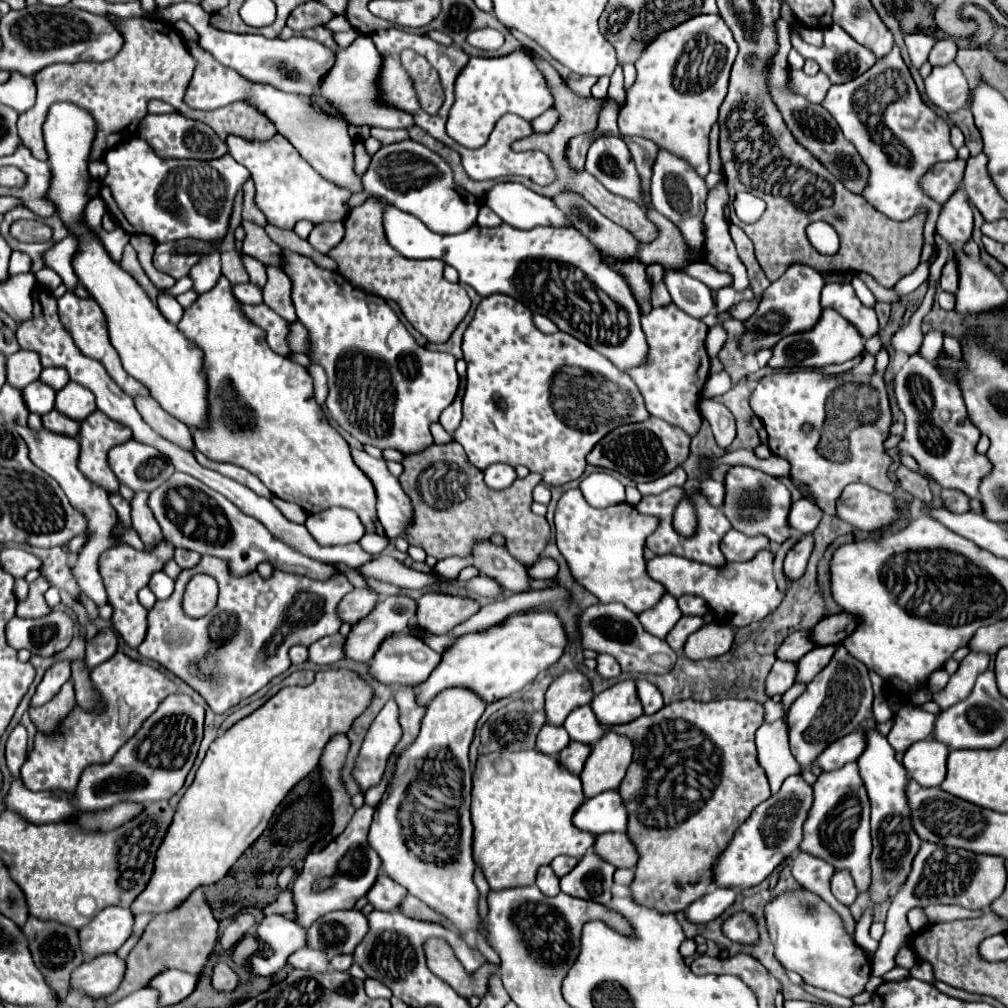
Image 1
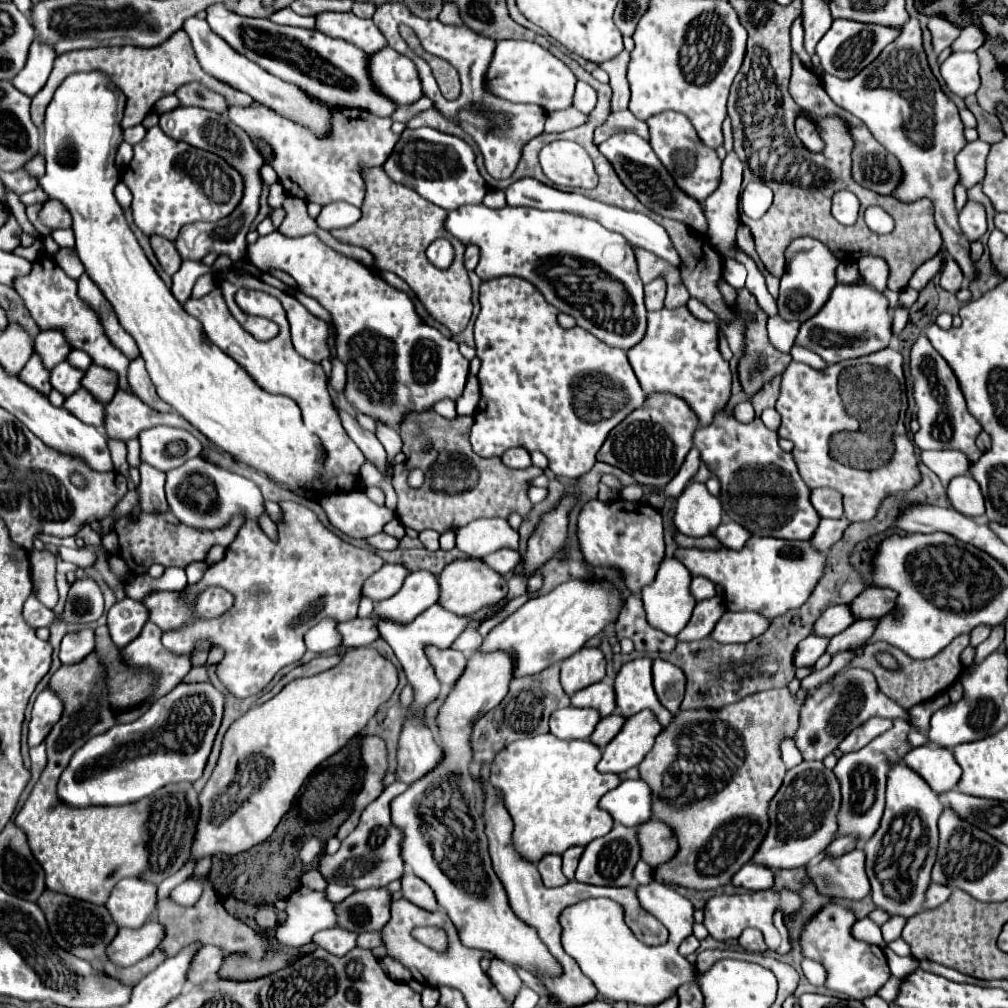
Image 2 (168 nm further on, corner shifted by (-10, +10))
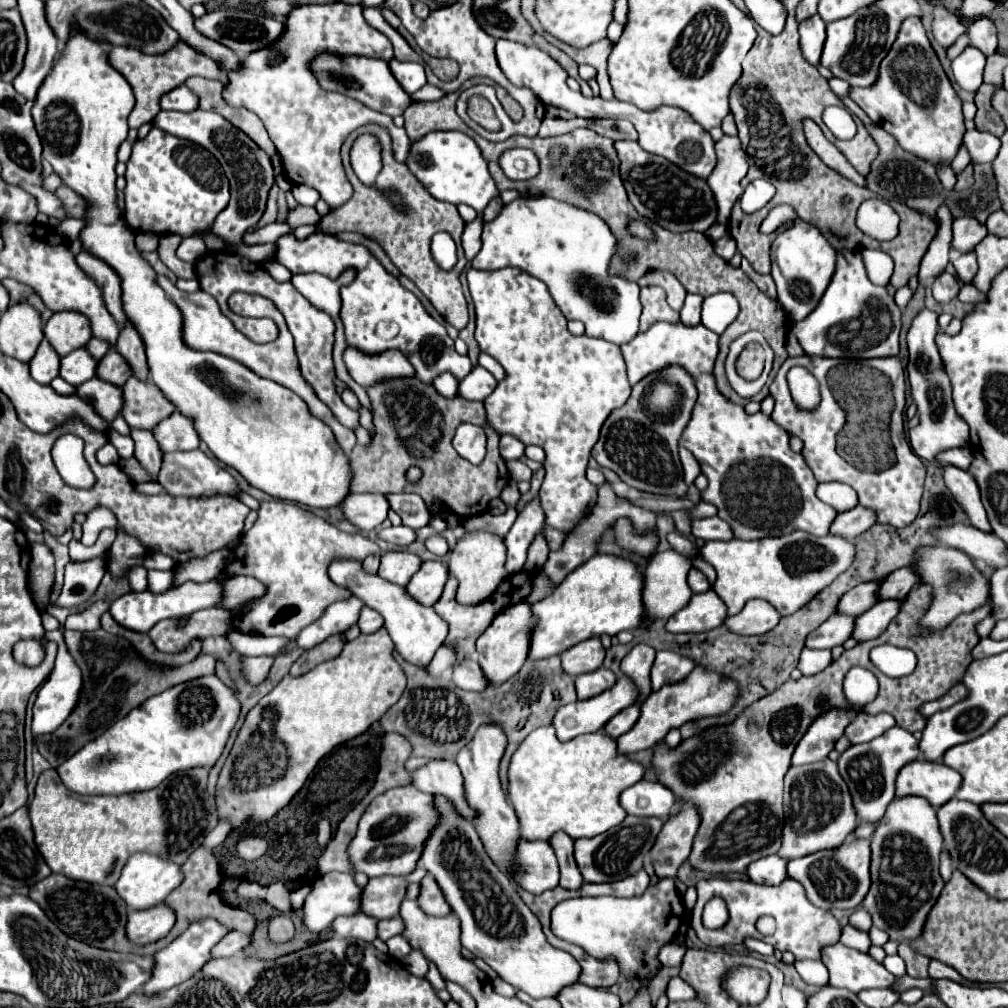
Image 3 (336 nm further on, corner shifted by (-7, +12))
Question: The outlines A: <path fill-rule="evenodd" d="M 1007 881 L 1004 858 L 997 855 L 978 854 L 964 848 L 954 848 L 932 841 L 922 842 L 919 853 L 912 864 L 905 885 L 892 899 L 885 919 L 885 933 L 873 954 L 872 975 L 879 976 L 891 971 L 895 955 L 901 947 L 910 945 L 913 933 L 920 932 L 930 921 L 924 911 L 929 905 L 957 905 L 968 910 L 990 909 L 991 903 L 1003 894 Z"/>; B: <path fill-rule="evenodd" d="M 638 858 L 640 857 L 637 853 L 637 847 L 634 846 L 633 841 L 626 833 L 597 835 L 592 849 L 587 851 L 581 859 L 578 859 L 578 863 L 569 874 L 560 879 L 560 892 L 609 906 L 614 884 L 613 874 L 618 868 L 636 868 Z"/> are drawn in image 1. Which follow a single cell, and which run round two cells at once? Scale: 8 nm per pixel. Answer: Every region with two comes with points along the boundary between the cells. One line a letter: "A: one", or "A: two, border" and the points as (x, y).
A: two, border (923, 907), (912, 907), (906, 913), (907, 924), (914, 932)
B: two, border (591, 850), (603, 856), (617, 868)

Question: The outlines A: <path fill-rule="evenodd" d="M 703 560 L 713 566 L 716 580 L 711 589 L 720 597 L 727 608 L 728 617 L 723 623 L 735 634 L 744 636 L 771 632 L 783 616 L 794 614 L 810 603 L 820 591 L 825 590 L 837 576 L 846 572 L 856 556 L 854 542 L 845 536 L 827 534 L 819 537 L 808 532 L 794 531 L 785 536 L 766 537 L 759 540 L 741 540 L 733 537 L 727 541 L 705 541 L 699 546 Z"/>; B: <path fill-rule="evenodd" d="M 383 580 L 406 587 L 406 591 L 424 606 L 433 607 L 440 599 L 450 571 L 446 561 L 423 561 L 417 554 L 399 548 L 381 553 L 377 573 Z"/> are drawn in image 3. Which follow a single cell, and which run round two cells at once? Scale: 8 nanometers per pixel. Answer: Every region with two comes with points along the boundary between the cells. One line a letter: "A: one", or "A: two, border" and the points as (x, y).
A: two, border (728, 616), (737, 613), (752, 598), (765, 599), (782, 616)
B: two, border (423, 561), (413, 574), (406, 586)

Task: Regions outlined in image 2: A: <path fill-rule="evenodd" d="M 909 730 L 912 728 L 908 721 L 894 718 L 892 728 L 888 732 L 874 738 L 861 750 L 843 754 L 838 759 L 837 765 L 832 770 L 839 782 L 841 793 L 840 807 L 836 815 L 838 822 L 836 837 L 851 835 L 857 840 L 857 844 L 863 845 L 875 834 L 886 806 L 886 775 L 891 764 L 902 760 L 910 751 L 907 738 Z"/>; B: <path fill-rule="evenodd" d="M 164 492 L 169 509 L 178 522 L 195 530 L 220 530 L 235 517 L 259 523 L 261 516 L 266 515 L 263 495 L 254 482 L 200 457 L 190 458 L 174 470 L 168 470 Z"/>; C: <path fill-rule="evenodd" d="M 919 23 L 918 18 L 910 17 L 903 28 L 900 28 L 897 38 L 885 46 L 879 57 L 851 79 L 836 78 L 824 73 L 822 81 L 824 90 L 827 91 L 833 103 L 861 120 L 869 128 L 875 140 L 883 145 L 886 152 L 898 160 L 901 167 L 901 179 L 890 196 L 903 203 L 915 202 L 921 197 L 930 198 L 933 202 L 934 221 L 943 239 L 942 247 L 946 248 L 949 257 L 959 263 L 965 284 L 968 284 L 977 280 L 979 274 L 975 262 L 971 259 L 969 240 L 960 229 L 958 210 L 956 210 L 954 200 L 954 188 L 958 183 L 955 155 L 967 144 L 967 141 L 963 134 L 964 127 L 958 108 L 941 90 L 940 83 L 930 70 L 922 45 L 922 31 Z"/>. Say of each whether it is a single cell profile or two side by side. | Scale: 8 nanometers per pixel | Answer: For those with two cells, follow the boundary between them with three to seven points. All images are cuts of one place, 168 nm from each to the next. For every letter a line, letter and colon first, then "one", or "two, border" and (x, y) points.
A: one
B: one
C: one

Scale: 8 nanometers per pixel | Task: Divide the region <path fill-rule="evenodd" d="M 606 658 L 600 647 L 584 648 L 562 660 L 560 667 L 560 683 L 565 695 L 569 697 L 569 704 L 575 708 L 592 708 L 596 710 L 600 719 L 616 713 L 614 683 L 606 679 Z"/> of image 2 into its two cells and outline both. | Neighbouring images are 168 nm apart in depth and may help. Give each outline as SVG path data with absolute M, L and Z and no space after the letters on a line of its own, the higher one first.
M600 647L584 648L562 660L560 683L567 697L606 679L606 658Z
M603 679L591 684L583 690L569 697L569 704L575 708L592 708L596 710L600 719L616 713L614 683Z

